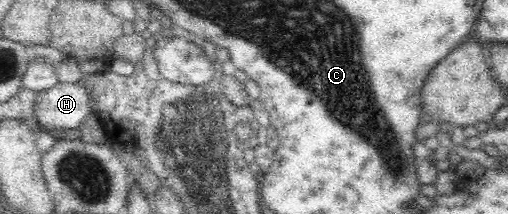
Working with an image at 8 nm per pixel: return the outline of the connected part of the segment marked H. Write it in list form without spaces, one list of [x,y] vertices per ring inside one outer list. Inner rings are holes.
[[[55,83],[36,94],[34,118],[54,134],[78,128],[93,114],[89,98],[80,83]]]

